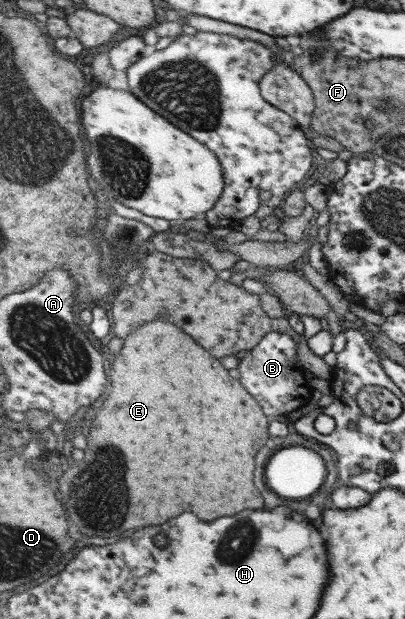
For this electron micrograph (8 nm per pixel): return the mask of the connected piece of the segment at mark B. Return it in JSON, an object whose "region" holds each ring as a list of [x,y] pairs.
{"region":[[[271,332],[251,351],[251,355],[243,358],[239,364],[242,382],[262,404],[266,415],[289,415],[312,402],[314,389],[299,359],[299,348],[301,347],[293,336]]]}

